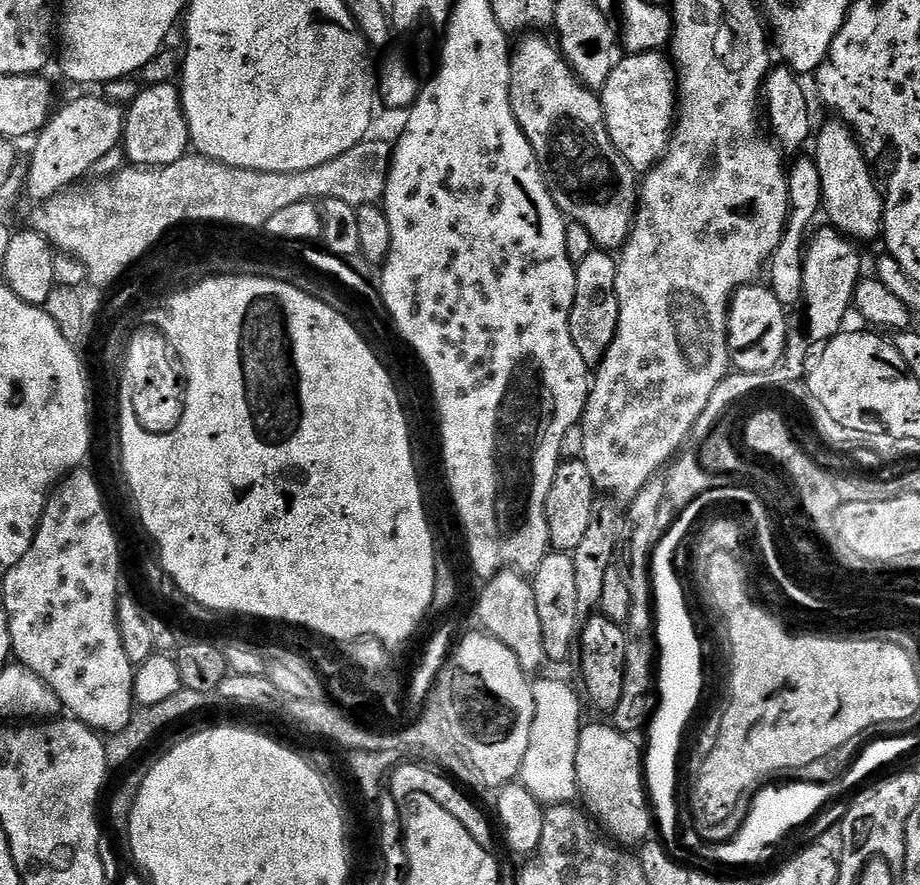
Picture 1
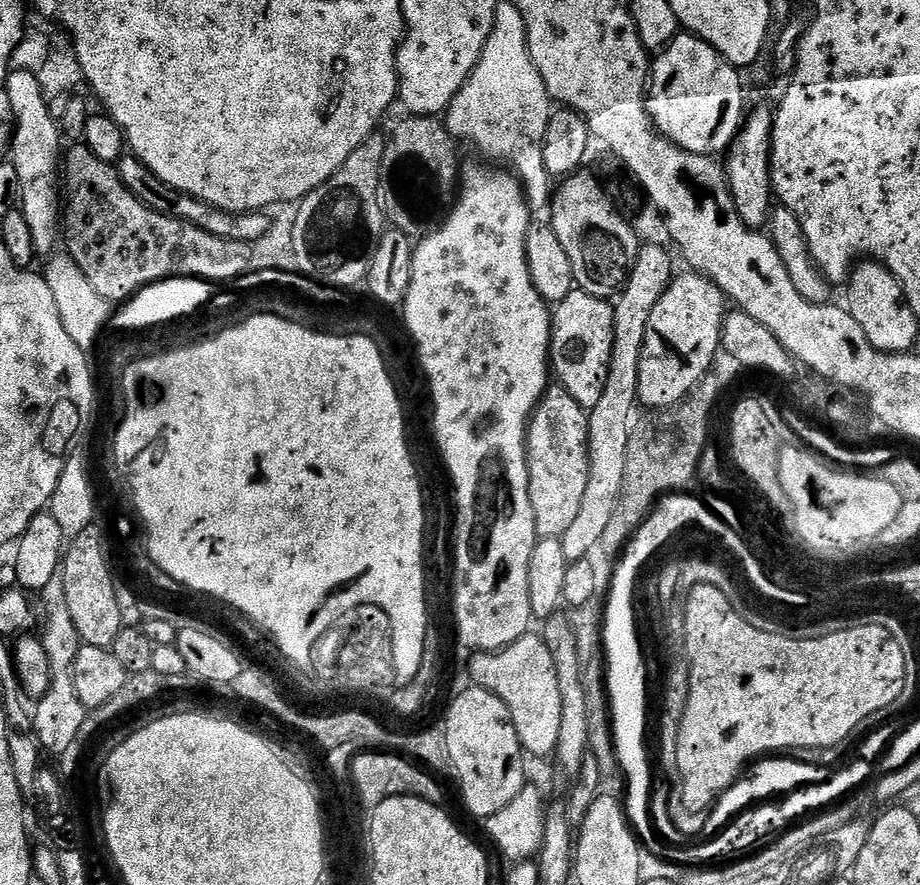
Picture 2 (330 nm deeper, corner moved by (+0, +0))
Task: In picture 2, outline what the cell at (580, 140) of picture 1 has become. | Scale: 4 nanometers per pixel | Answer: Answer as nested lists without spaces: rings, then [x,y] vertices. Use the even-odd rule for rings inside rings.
[[[588,170],[576,171],[559,181],[558,187],[550,197],[551,212],[550,223],[554,234],[558,234],[558,242],[562,242],[562,250],[566,250],[566,258],[570,258],[575,287],[591,296],[615,297],[628,283],[628,273],[638,258],[642,239],[640,240],[639,234],[632,229],[631,222],[616,209],[616,204],[608,197],[607,190],[588,173]]]

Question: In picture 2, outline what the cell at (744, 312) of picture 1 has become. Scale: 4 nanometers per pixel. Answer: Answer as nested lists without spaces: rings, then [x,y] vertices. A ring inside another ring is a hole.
[[[691,270],[685,271],[685,273],[685,276],[677,275],[673,279],[672,284],[666,290],[666,294],[662,294],[662,298],[658,298],[658,306],[654,306],[654,310],[650,313],[650,322],[646,322],[646,342],[642,346],[642,362],[638,366],[638,400],[643,407],[645,404],[646,407],[652,408],[651,410],[668,410],[673,406],[679,405],[691,393],[703,376],[707,374],[709,368],[712,367],[713,362],[716,360],[717,353],[722,348],[724,317],[726,315],[726,307],[724,308],[726,297],[724,292],[707,276],[701,276],[700,273]]]

